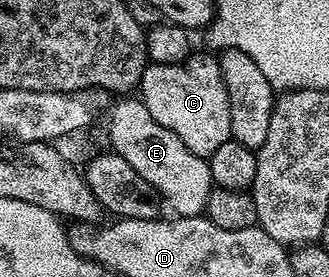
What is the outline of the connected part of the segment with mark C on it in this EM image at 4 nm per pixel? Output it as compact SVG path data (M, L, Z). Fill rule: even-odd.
M190 53L178 63L149 63L141 75L139 98L144 114L155 117L163 129L171 129L191 153L208 157L223 141L233 137L229 98L216 54Z

